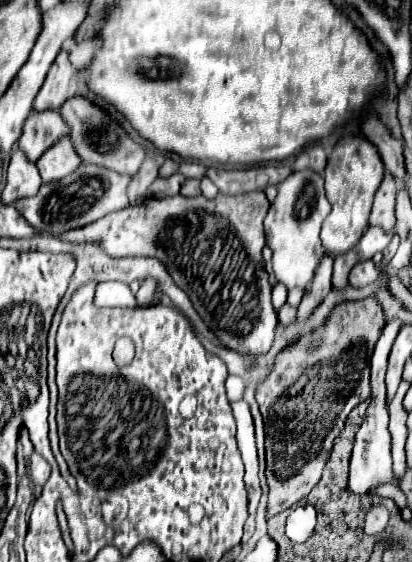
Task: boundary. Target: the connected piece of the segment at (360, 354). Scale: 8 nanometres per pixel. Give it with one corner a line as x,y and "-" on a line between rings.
368,296
364,300
346,300
334,306
320,328
300,336
294,344
276,354
272,372
256,388
256,400
260,404
266,434
266,482
270,488
266,518
272,518
304,500
320,482
322,468
330,456
334,438
344,428
346,416
370,396
370,356
384,324
386,318
378,298

